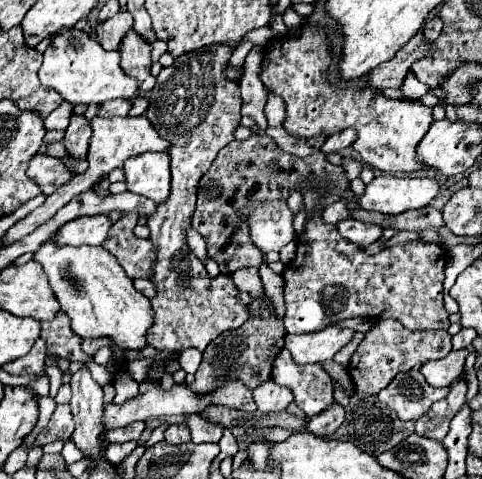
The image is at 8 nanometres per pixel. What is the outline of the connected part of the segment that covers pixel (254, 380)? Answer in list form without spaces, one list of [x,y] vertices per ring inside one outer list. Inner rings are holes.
[[[270,302],[270,316],[262,318],[260,316],[260,304],[252,304],[252,312],[248,316],[248,320],[236,328],[236,330],[228,330],[222,332],[206,350],[204,350],[204,360],[196,372],[196,380],[190,386],[192,392],[196,394],[210,394],[214,390],[218,390],[220,386],[224,386],[226,380],[240,380],[244,382],[250,390],[254,390],[260,382],[270,378],[270,368],[274,358],[280,354],[280,350],[284,348],[284,322],[282,318],[276,316],[276,310]]]

